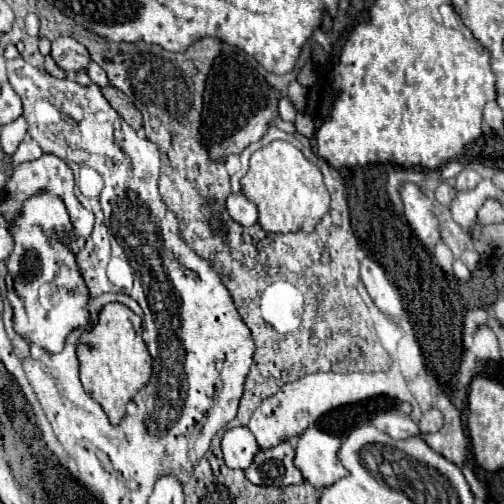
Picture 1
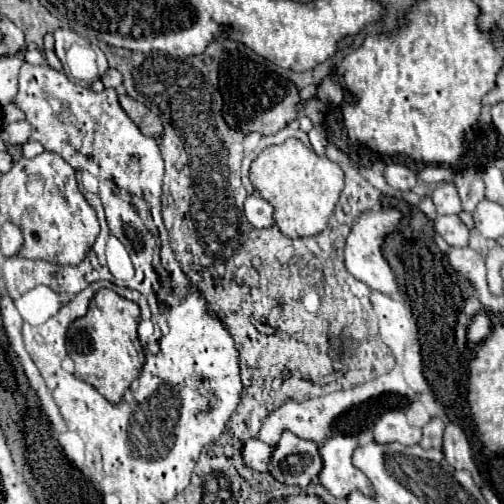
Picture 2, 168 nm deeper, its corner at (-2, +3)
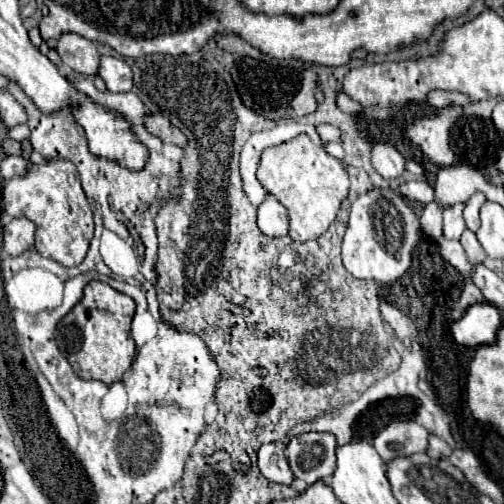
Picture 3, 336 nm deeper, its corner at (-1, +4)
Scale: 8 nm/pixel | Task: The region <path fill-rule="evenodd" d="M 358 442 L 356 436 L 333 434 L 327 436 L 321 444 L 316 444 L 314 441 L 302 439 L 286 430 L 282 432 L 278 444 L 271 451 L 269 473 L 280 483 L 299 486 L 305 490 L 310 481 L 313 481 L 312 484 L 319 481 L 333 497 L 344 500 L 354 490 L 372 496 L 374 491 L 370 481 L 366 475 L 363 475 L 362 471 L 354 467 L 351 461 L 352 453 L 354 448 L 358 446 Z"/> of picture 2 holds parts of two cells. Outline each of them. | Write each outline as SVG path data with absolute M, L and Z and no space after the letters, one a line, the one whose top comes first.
M286 430L271 451L269 473L285 485L307 489L308 483L316 483L322 469L319 444L302 439Z
M331 435L319 444L322 469L317 481L333 497L347 499L351 491L358 490L364 495L374 494L371 483L362 471L354 467L351 457L359 441L356 436Z

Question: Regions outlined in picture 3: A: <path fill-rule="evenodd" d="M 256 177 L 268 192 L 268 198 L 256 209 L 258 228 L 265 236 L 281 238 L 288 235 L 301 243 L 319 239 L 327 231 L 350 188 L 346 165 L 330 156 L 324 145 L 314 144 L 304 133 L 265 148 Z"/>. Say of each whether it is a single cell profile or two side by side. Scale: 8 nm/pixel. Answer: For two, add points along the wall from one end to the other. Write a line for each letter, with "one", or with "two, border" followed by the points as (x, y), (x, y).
A: two, border (268, 194), (270, 193), (286, 209), (289, 222), (288, 234)

